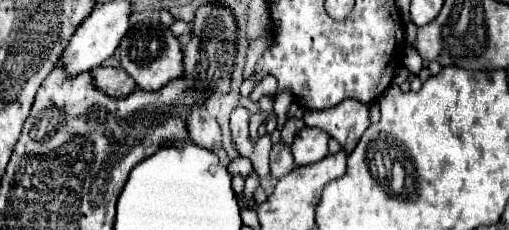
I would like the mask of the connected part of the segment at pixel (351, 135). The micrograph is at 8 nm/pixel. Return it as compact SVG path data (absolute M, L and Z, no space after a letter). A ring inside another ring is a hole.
M342 101L330 111L306 111L304 123L308 127L326 129L346 153L352 153L354 145L358 145L362 133L368 129L368 105L358 101Z

